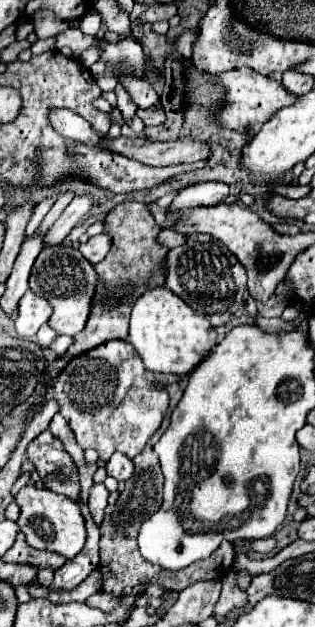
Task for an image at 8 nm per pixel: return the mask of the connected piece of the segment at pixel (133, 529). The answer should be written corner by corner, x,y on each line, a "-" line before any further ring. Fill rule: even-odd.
175,383
175,385
169,385
167,387
167,393
171,397
169,401
169,409
167,409
167,415
161,423
161,427
157,429
157,433
149,439
147,447
143,449
141,455
137,455
133,459
133,463
137,465
135,467
135,473
133,477
125,483
125,489
123,493
119,495
117,503
115,505
107,505
105,509
105,519
101,521
101,541
99,541
99,549
101,549
101,563
99,563
99,573
103,575
103,581
101,581
101,591
103,593
109,593
113,597
125,597
125,595
141,595
145,591
147,585
159,585
163,587
165,591
169,589
175,589
175,591
181,591
189,585
195,585
199,581
209,581
209,579
219,579
223,577
229,567
233,565
235,561
235,551
233,551
233,545
229,541
223,541
217,551
213,551
207,559
203,561
195,561
191,563
189,567
185,569
179,569
179,571
165,571
161,567
155,567
151,565
149,561
145,561
141,555
139,555
139,549
137,549
137,533
139,533
139,527
143,521
147,521
155,511
159,511
161,507
161,495
163,495
163,475
161,475
161,469
159,469
159,459
153,451
153,445
159,441
159,437
163,435
165,427
169,425
169,415
171,411
175,409
177,401
181,399
181,387

